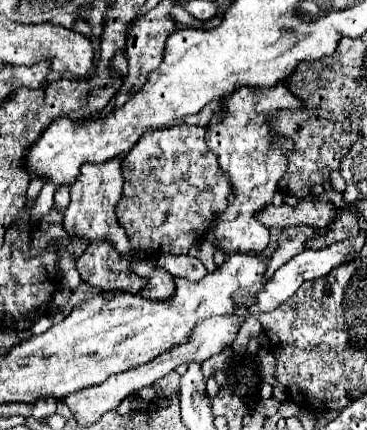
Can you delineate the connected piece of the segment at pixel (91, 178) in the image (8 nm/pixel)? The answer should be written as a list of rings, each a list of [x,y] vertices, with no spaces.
[[[119,156],[103,164],[85,164],[85,168],[81,168],[81,174],[79,174],[79,184],[71,188],[71,204],[65,210],[65,220],[63,220],[65,232],[69,236],[83,238],[87,244],[105,240],[117,252],[121,252],[121,256],[131,254],[131,244],[123,228],[119,226],[117,214],[115,214],[115,206],[119,202],[121,188],[123,188],[123,176]]]

